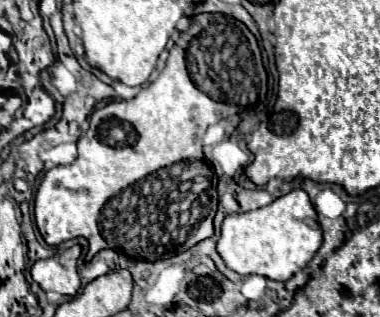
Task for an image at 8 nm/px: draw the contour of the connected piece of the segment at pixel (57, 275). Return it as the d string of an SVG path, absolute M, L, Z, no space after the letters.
M73 246L69 248L69 262L63 262L59 256L49 260L37 260L31 266L31 276L45 292L75 296L81 286L77 274L77 258L79 258L79 246Z

